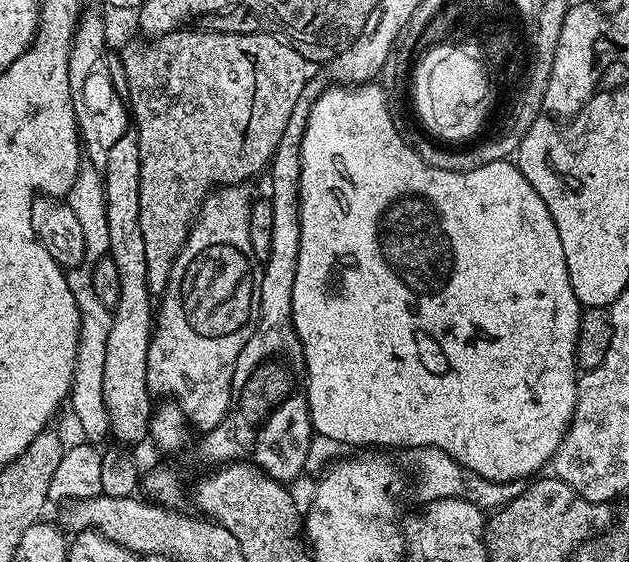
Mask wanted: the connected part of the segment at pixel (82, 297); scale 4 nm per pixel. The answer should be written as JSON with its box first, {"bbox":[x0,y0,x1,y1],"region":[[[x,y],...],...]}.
{"bbox":[67,265,112,445],"region":[[[81,265],[71,268],[67,272],[70,293],[74,293],[74,301],[78,305],[80,314],[80,332],[78,333],[78,353],[74,365],[74,377],[70,392],[70,404],[76,414],[76,423],[87,442],[96,445],[99,439],[109,438],[110,417],[104,393],[102,391],[102,369],[106,365],[106,340],[110,337],[110,321],[112,312],[102,305],[102,301],[94,293],[94,281],[92,280],[92,268]]]}

